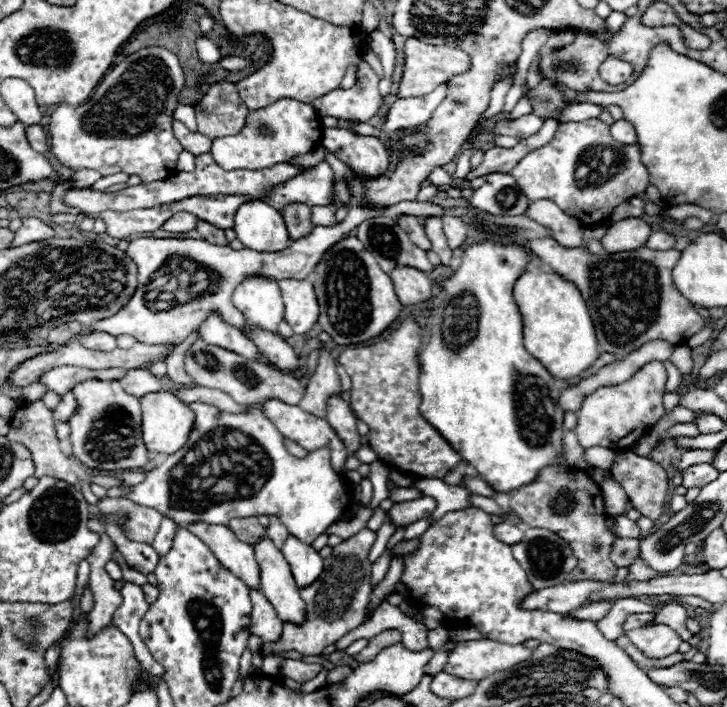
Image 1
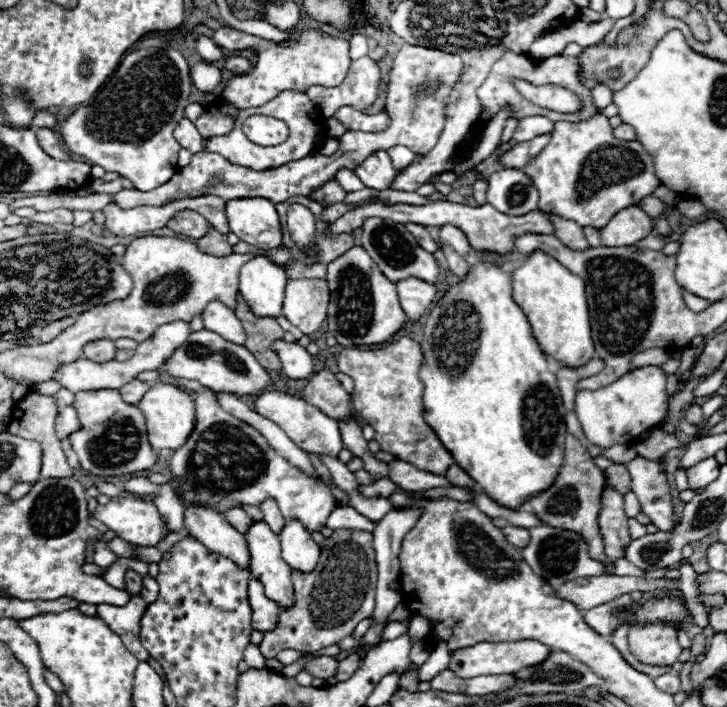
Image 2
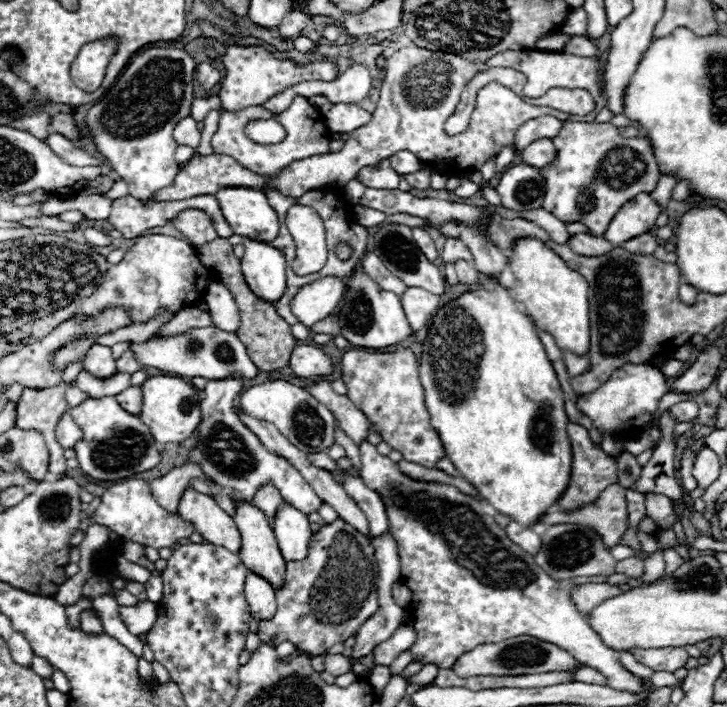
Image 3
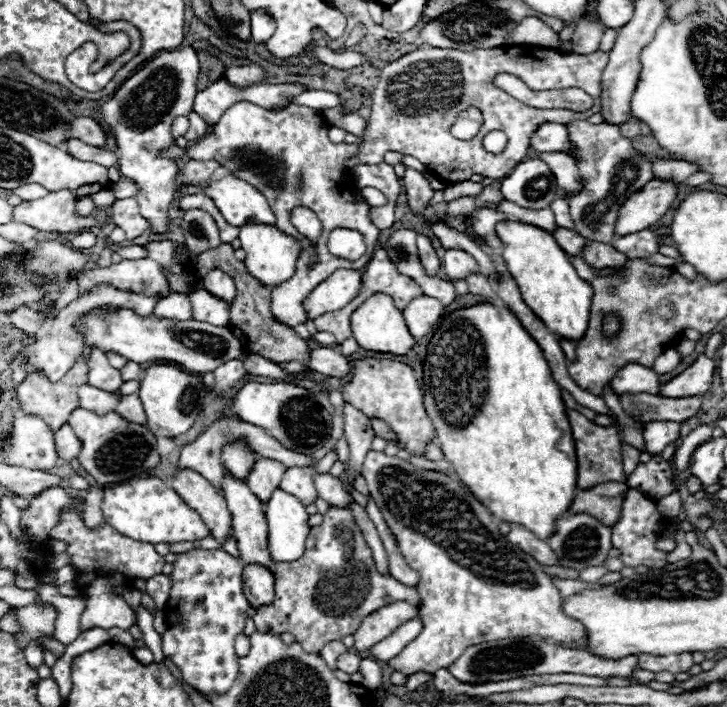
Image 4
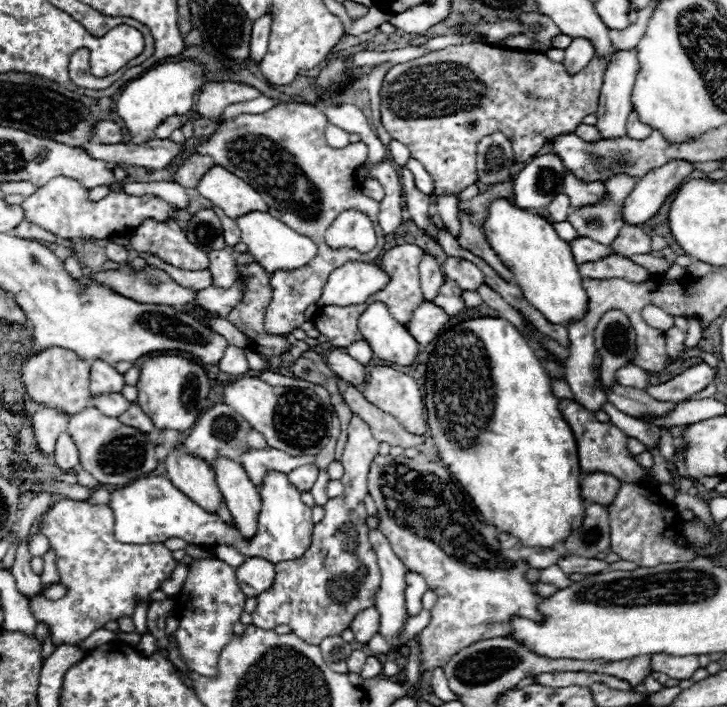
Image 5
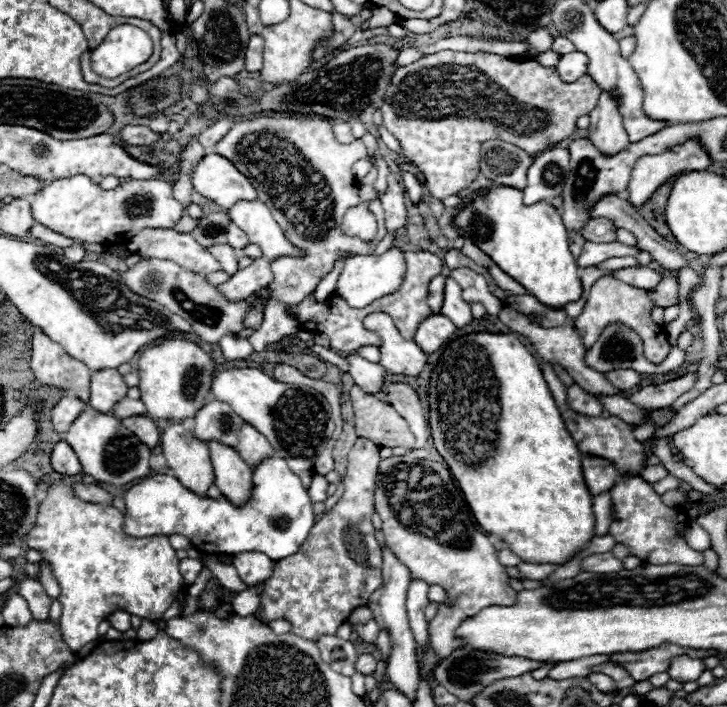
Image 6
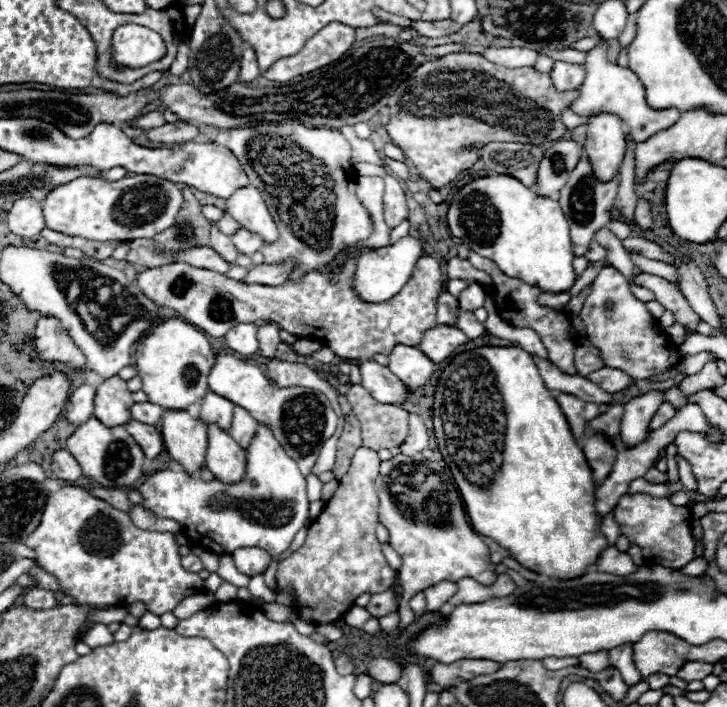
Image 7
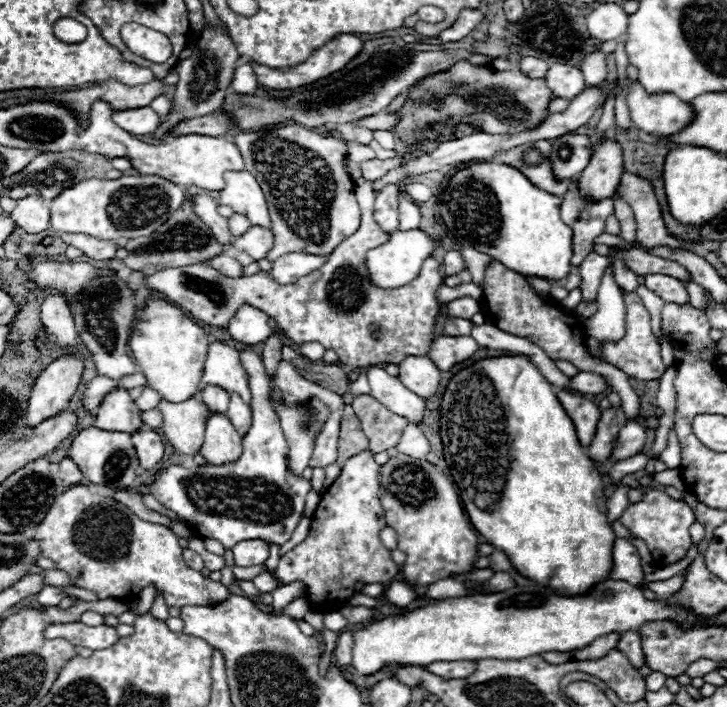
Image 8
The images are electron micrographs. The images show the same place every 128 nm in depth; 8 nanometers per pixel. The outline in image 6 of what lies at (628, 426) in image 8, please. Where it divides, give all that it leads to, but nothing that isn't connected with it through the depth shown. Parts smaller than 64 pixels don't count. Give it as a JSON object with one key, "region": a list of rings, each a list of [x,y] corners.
{"region":[[[686,374],[678,380],[664,382],[658,386],[646,386],[630,396],[632,404],[638,404],[638,408],[654,410],[654,408],[666,408],[670,406],[680,394],[688,392],[696,382],[696,374]]]}

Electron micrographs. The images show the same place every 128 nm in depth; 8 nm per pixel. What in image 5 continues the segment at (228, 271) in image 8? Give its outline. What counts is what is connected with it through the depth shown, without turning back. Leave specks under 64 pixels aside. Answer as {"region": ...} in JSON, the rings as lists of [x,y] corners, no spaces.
{"region":[[[146,220],[146,224],[138,226],[130,234],[130,248],[136,252],[154,254],[182,270],[208,270],[210,266],[208,254],[200,248],[194,248],[194,244],[186,240],[184,230],[174,220]]]}

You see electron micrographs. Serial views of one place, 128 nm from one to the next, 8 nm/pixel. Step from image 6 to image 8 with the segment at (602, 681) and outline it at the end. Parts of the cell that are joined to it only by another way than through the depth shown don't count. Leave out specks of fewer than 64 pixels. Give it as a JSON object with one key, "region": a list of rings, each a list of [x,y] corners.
{"region":[[[610,634],[610,636],[602,636],[600,640],[594,640],[594,644],[582,648],[582,650],[574,650],[574,658],[602,658],[610,648],[614,648],[618,644],[620,636],[618,634]]]}

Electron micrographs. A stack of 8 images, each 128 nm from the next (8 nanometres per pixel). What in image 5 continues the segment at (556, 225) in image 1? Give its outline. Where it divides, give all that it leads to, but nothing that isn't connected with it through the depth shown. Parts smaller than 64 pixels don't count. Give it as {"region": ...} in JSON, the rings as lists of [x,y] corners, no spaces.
{"region":[[[618,254],[606,256],[604,260],[586,262],[578,266],[582,278],[626,278],[632,282],[642,282],[650,278],[650,272],[644,270],[638,264],[632,264],[628,258],[622,258]]]}

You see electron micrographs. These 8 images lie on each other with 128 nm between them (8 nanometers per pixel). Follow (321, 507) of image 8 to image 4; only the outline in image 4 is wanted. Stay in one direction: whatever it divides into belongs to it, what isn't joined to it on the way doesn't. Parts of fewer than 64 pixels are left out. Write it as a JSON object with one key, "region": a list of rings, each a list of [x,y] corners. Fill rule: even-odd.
{"region":[[[352,404],[344,406],[344,438],[348,440],[348,448],[350,448],[350,460],[346,464],[346,472],[340,476],[342,484],[348,482],[346,486],[352,488],[352,480],[350,476],[358,476],[362,462],[366,458],[366,454],[372,450],[372,440],[374,440],[374,430],[370,426],[370,420],[356,410]],[[332,506],[324,514],[322,524],[310,530],[304,556],[296,562],[280,562],[274,566],[276,598],[272,604],[256,610],[254,624],[258,632],[290,632],[306,652],[320,652],[326,642],[342,640],[344,636],[354,634],[362,618],[386,604],[398,600],[416,606],[420,604],[420,596],[414,588],[408,588],[392,576],[384,576],[376,570],[372,552],[360,528],[354,520],[348,524],[338,520],[338,516],[340,514]]]}

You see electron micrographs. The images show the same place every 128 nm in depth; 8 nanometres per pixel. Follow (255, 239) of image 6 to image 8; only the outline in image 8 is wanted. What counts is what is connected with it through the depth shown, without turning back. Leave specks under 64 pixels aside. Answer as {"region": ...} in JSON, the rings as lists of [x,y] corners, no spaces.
{"region":[[[246,170],[226,174],[226,188],[220,192],[218,200],[220,204],[230,206],[234,212],[244,214],[254,226],[272,226],[262,188]]]}

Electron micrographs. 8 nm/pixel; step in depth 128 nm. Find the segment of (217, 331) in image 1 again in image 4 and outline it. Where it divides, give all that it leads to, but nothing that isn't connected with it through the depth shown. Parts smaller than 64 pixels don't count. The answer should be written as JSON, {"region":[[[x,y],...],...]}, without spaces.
{"region":[[[214,268],[214,270],[210,270],[210,272],[204,276],[204,288],[206,288],[210,294],[214,294],[214,296],[230,302],[230,304],[232,304],[232,300],[234,300],[234,296],[236,296],[234,280],[230,280],[230,276],[226,276],[226,272],[222,272],[220,268]]]}

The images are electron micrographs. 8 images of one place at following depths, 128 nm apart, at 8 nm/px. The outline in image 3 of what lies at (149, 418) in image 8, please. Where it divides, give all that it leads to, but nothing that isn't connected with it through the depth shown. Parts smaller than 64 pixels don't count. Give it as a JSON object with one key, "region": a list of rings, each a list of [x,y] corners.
{"region":[[[76,386],[66,392],[66,400],[68,400],[68,406],[70,406],[70,408],[82,404],[82,400],[86,400],[86,398],[90,398],[90,396],[86,396],[86,394],[84,394],[80,388],[76,388]]]}

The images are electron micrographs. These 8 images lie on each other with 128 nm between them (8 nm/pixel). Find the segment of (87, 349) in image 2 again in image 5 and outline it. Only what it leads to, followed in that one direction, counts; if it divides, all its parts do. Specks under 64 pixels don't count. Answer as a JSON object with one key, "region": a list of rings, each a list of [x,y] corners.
{"region":[[[104,360],[92,362],[92,374],[90,374],[90,392],[92,396],[100,396],[102,392],[122,392],[124,388],[124,376],[112,368]]]}

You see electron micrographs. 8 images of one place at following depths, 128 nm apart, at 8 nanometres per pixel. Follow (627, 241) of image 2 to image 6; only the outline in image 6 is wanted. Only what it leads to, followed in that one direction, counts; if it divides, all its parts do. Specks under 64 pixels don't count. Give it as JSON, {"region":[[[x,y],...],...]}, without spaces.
{"region":[[[688,140],[680,146],[674,146],[670,152],[642,156],[636,160],[626,196],[636,208],[640,208],[670,176],[684,170],[704,170],[710,164],[710,154],[704,146],[700,146],[698,140]]]}

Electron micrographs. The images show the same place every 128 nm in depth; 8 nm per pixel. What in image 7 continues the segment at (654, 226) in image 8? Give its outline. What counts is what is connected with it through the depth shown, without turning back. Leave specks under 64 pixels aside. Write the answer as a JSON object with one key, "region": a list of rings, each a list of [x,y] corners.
{"region":[[[638,198],[636,204],[636,224],[642,230],[650,230],[652,232],[652,212],[650,212],[650,202],[644,198]]]}

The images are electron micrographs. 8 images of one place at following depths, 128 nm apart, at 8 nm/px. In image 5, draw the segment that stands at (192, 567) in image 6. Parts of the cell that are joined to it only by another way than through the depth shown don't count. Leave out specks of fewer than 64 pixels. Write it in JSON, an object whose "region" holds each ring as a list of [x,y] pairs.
{"region":[[[178,564],[176,570],[174,570],[174,574],[166,582],[162,582],[160,590],[166,592],[168,596],[176,596],[182,590],[182,586],[184,586],[186,576],[188,576],[188,564]]]}

